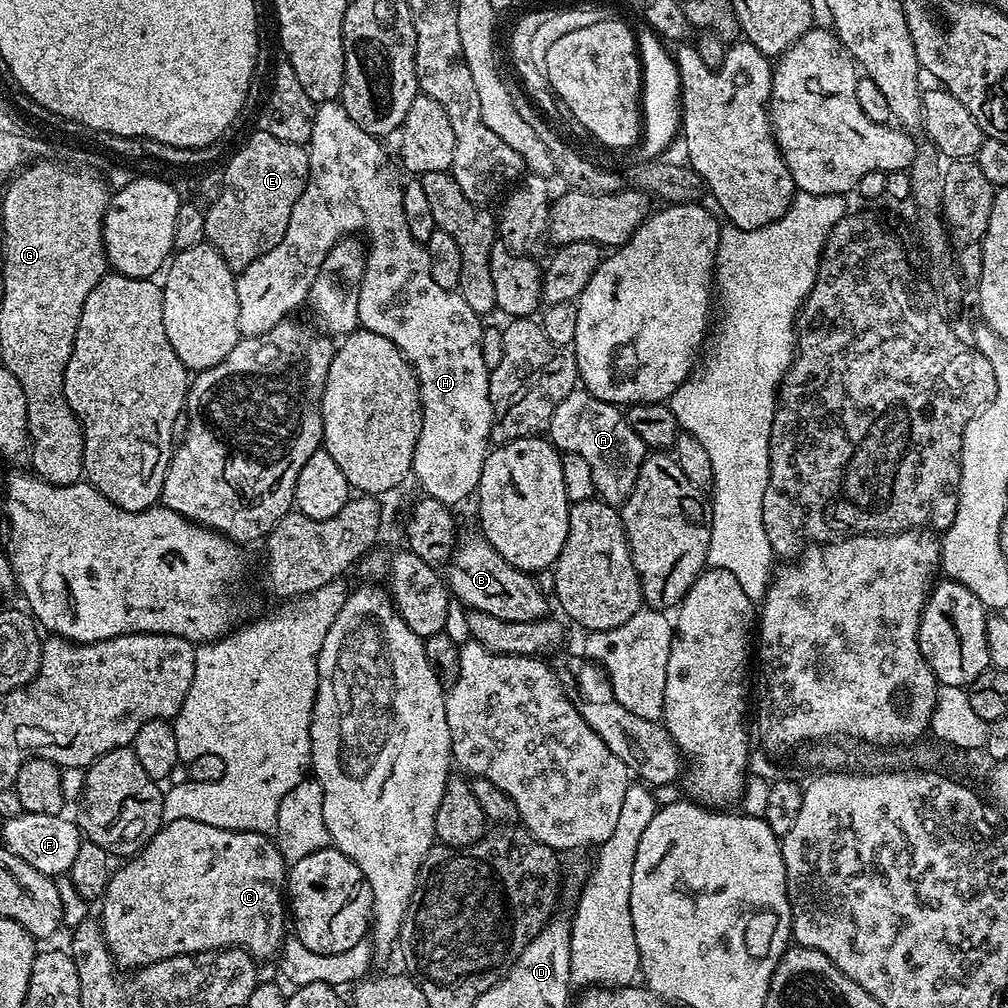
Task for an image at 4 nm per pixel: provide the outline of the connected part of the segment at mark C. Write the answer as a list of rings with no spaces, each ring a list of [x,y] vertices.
[[[179,820],[164,824],[154,834],[154,838],[145,844],[135,856],[113,871],[108,880],[108,888],[99,905],[98,919],[100,927],[104,929],[104,941],[110,950],[112,959],[124,970],[139,970],[153,964],[162,962],[166,958],[186,956],[193,952],[214,952],[221,948],[245,948],[257,961],[263,962],[277,955],[281,944],[286,939],[284,933],[284,920],[286,924],[286,861],[276,849],[275,839],[263,836],[257,832],[239,832],[238,830],[222,830],[218,826],[206,826],[206,822],[193,820]]]

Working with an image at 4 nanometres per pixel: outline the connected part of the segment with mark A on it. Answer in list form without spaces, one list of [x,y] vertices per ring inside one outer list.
[[[578,386],[554,410],[546,429],[547,439],[561,453],[582,454],[590,462],[592,476],[596,480],[595,495],[613,506],[623,506],[634,490],[634,482],[646,455],[646,446],[629,426],[625,413],[615,404],[594,398]]]

